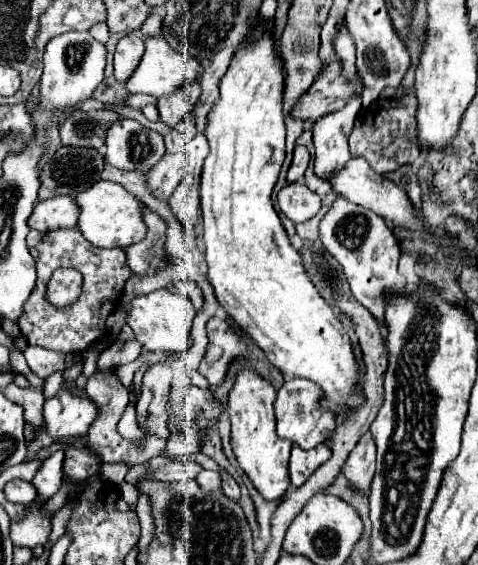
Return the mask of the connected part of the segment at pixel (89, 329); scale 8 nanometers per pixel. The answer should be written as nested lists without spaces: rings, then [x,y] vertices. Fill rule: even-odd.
[[[58,229],[58,231],[46,233],[46,237],[36,247],[32,247],[30,253],[36,259],[38,281],[28,299],[28,305],[24,307],[24,317],[20,319],[20,329],[28,345],[40,345],[40,347],[62,351],[62,353],[84,351],[90,343],[94,343],[96,339],[104,335],[106,317],[118,307],[120,297],[124,293],[124,283],[130,277],[124,249],[120,247],[100,249],[88,243],[78,229]],[[58,267],[74,267],[84,277],[80,299],[76,301],[76,305],[64,311],[54,309],[46,301],[46,283],[52,271]]]

